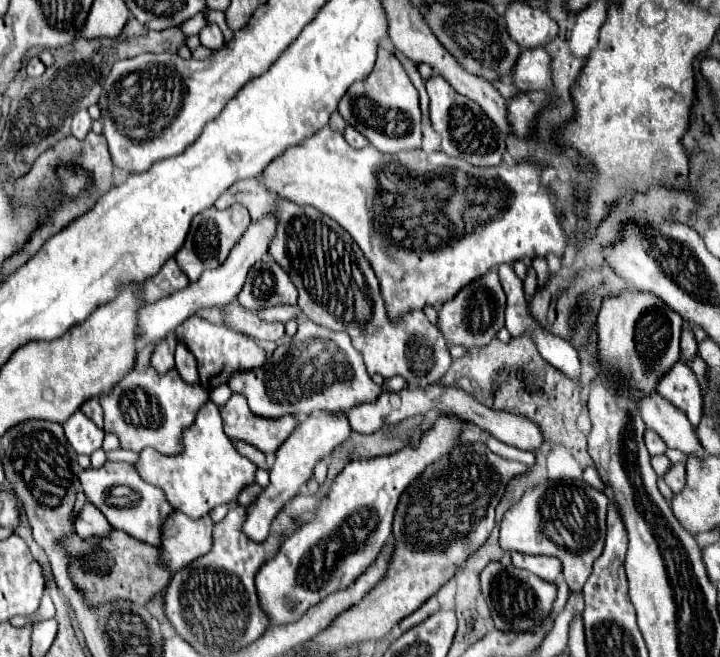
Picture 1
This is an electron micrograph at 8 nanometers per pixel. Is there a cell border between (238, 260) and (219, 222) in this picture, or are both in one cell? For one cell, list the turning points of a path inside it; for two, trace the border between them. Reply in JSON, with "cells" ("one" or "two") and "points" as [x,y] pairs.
{"cells":"two","points":[[191,283],[196,282],[205,271],[219,268],[224,264],[232,248],[236,247],[236,244],[247,232],[248,228]]}

